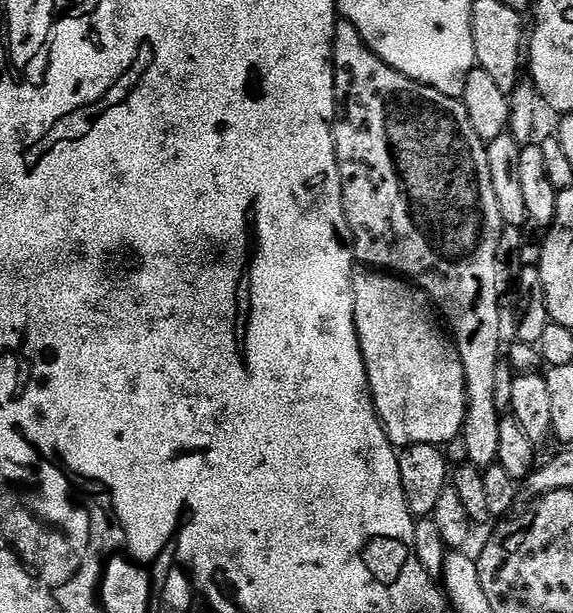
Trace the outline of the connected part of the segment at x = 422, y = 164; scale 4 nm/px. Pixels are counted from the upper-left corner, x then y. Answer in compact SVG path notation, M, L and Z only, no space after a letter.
M339 20L335 23L333 68L335 69L335 121L331 123L331 135L337 156L337 168L341 176L343 207L347 217L349 242L353 247L354 261L410 280L433 303L434 309L441 315L446 329L453 335L455 349L461 356L461 368L465 370L467 411L463 421L461 443L463 442L463 450L467 453L466 461L470 465L480 468L494 466L498 463L501 412L493 400L493 379L497 377L497 364L501 360L499 345L503 342L503 326L499 323L499 261L501 261L499 241L505 227L501 216L501 204L497 204L497 192L493 192L493 176L489 176L487 147L479 139L477 132L473 132L473 124L469 124L467 109L464 108L460 99L450 98L437 92L431 86L415 82L412 78L406 78L404 74L397 72L389 64L385 64L367 47L365 40L361 40L357 28L353 28L353 24L346 20Z

